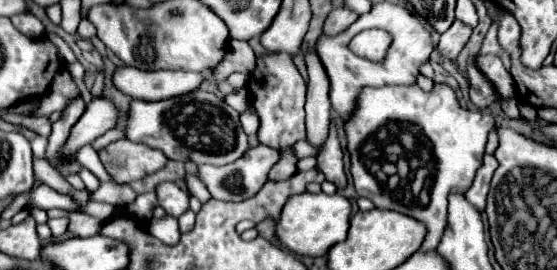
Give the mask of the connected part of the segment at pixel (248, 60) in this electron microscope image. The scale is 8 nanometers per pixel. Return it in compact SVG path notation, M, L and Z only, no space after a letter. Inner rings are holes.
M232 40L230 48L228 48L228 54L224 56L224 60L214 70L214 78L226 80L232 72L250 74L254 70L254 64L256 64L256 54L248 46L248 42L244 40Z

